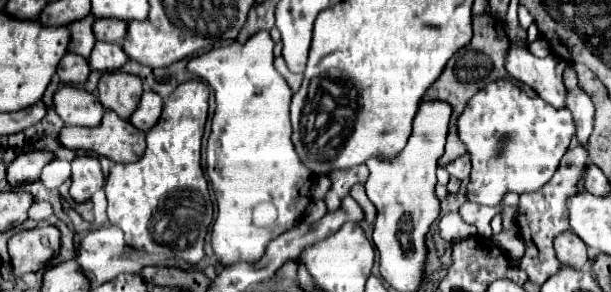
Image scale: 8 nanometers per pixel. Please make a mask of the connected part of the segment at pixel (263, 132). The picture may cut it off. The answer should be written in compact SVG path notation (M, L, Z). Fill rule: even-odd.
M268 31L254 33L246 43L210 49L188 61L186 69L214 89L216 111L212 117L212 133L208 147L214 145L216 169L220 177L212 177L218 201L218 217L212 227L212 249L220 265L238 261L256 263L266 245L302 221L314 179L298 161L290 141L290 99L292 91L286 79L274 69L274 41ZM258 203L272 203L278 209L278 229L260 229L252 221L252 209Z

